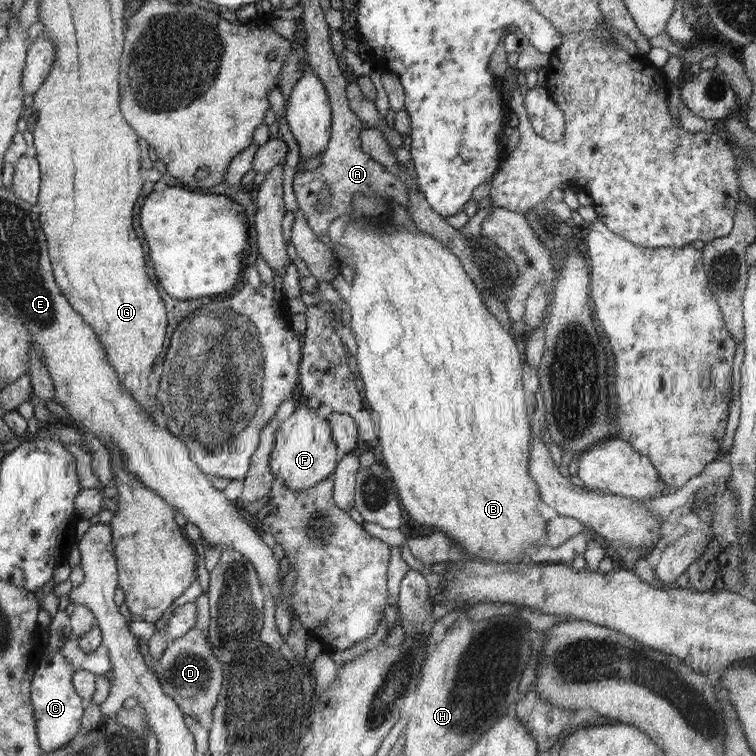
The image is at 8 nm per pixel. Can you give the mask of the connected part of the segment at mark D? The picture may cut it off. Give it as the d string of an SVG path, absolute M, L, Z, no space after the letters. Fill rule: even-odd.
M192 628L184 637L176 638L157 662L159 667L156 669L156 677L163 691L179 703L184 714L208 725L222 689L225 663L214 656L211 644L202 632Z

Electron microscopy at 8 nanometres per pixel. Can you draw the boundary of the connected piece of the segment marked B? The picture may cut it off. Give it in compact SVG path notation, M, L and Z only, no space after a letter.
M372 223L348 225L340 244L348 248L356 263L343 263L342 267L350 283L350 324L349 327L357 338L358 350L353 359L355 373L364 381L364 398L368 407L376 414L379 426L377 444L382 448L380 461L390 471L402 508L408 516L420 524L432 526L434 530L445 532L469 556L477 556L488 563L530 562L526 550L546 536L546 520L536 510L540 502L539 486L530 473L531 442L530 422L528 422L528 402L524 396L522 384L522 354L516 340L510 336L506 327L488 312L483 295L477 284L468 277L460 259L439 240L429 234L414 235L393 223L392 230L382 233Z

